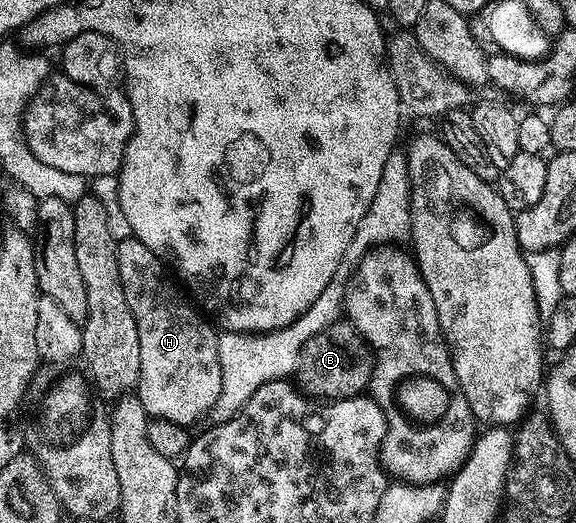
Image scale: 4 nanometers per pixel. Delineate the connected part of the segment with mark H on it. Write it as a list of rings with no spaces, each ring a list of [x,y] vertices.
[[[130,234],[124,236],[124,240],[122,237],[117,243],[117,266],[121,270],[121,282],[125,286],[129,310],[133,310],[133,318],[137,322],[137,338],[141,342],[141,374],[137,385],[139,401],[141,406],[145,406],[148,417],[191,426],[194,420],[210,413],[221,394],[221,358],[217,354],[220,333],[215,332],[216,325],[184,295],[168,265],[157,254],[153,254],[145,242]]]

